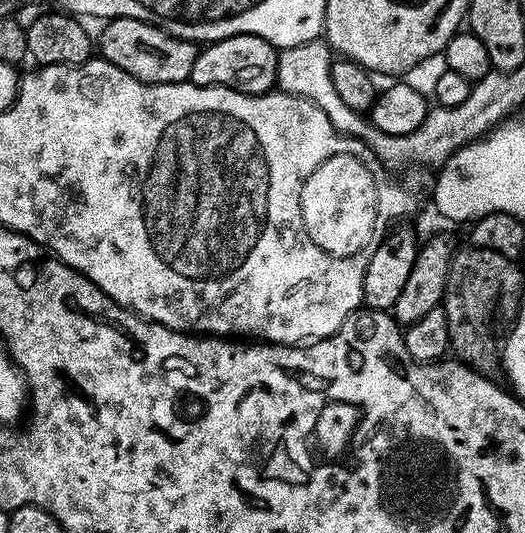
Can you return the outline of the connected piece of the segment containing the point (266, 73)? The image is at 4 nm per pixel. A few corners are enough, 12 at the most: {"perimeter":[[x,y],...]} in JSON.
{"perimeter":[[243,33],[205,44],[194,85],[270,93],[277,50]]}

